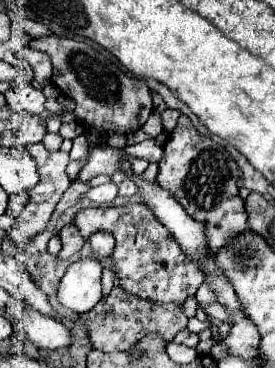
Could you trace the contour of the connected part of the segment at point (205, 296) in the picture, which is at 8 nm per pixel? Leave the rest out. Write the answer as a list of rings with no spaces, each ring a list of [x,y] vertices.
[[[204,282],[208,288],[202,288],[200,286],[200,290],[196,292],[196,298],[198,298],[198,302],[200,302],[200,306],[202,308],[206,308],[206,306],[210,306],[210,304],[214,304],[216,302],[216,292],[214,292],[214,288],[208,284],[208,282]]]

